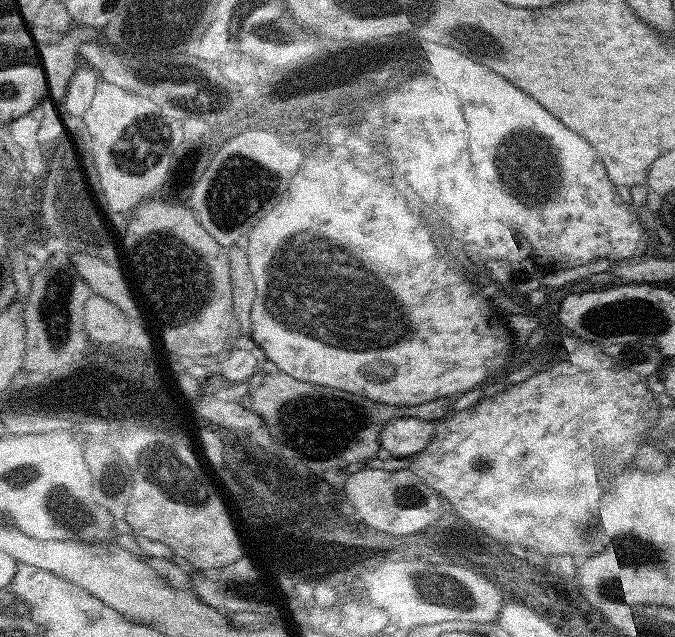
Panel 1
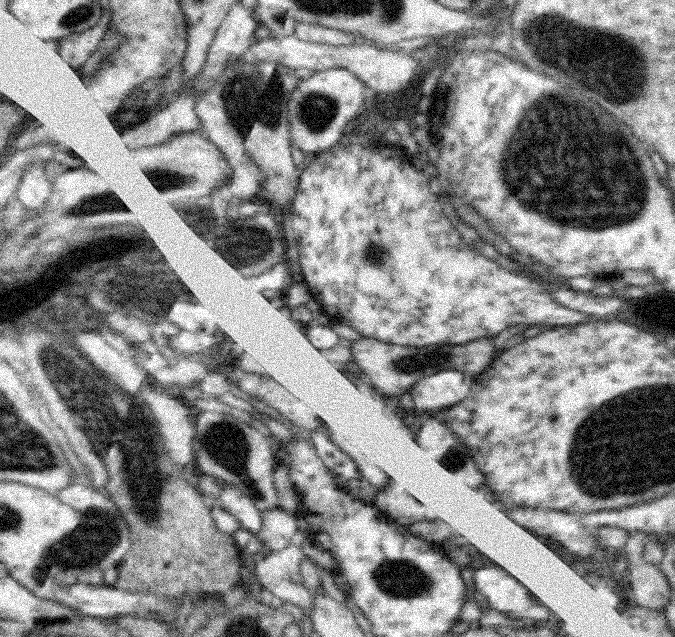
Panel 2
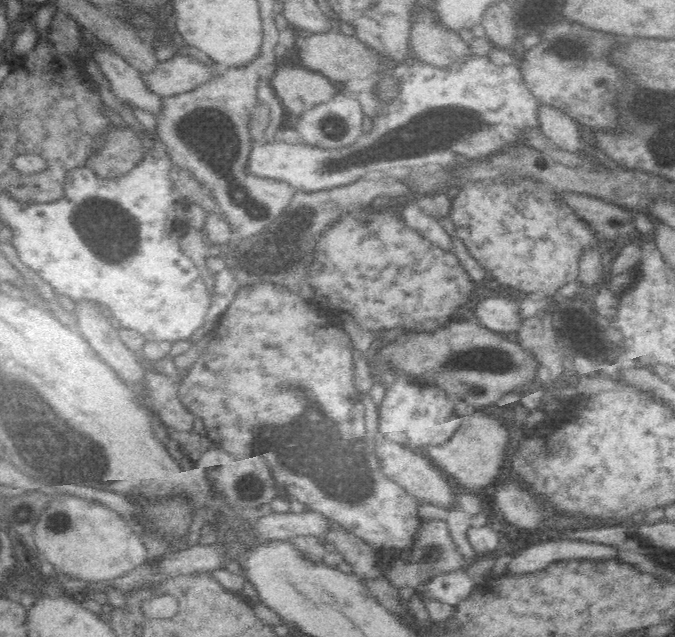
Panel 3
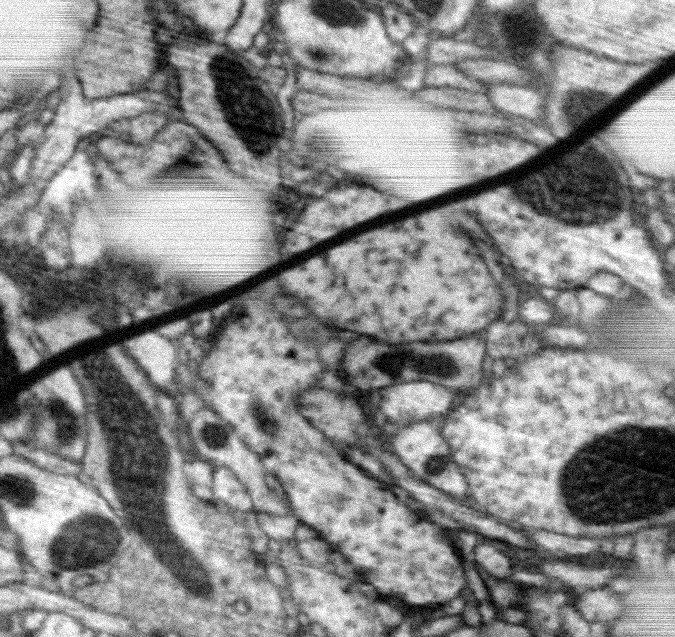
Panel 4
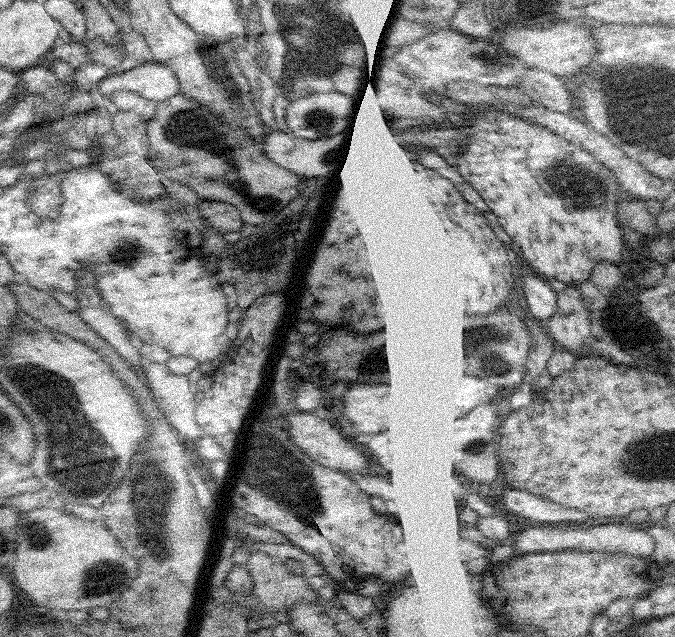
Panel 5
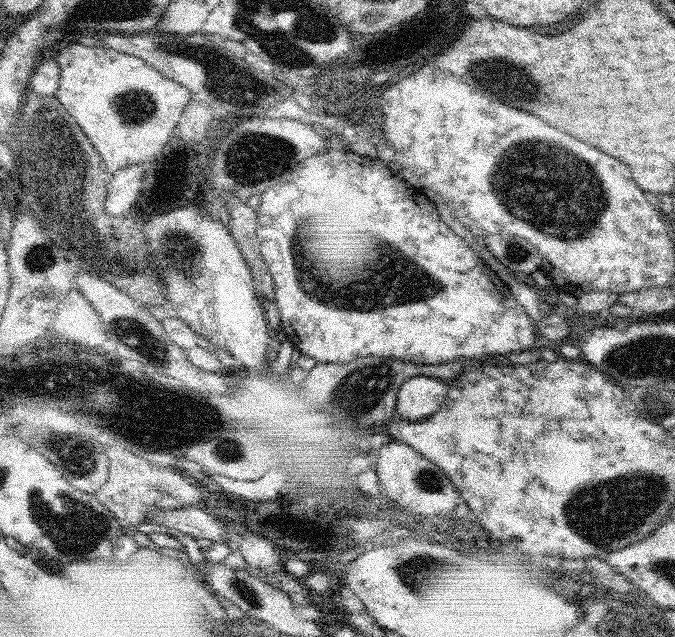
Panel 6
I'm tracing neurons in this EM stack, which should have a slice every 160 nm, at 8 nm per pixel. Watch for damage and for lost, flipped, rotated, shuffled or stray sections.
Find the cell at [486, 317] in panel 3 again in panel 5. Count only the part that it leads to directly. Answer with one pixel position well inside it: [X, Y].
[540, 299]

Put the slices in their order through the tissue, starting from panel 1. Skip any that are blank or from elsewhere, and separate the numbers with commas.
1, 6, 2, 4, 5, 3

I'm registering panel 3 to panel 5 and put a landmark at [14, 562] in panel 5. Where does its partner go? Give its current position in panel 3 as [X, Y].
[29, 538]

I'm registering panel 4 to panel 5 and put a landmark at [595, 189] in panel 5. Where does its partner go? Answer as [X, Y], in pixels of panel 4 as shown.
[591, 184]

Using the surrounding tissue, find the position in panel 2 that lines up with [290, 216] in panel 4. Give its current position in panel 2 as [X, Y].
[306, 185]

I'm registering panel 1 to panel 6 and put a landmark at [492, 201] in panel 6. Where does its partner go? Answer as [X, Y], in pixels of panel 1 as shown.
[492, 228]

